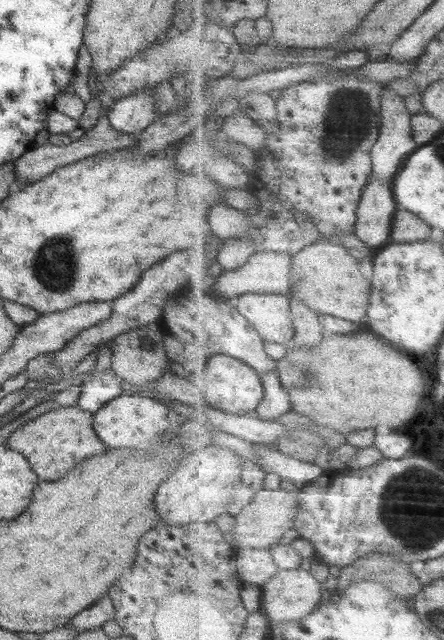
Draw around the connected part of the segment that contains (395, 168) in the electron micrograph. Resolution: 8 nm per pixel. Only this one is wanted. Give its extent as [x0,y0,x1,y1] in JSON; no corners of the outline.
[374,84,419,186]

